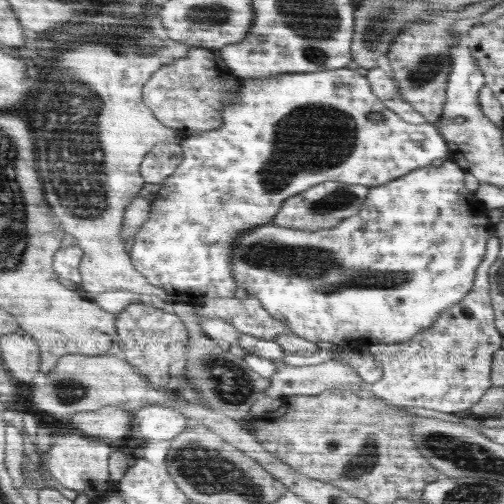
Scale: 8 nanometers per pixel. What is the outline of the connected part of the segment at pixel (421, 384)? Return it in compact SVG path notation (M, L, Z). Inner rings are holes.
M489 238L484 259L474 278L474 287L460 302L442 310L430 329L410 340L364 347L382 364L382 379L368 385L373 394L398 407L428 408L460 415L466 415L480 401L492 386L492 359L503 339L495 328L488 275L491 265L498 259L499 250L500 239Z

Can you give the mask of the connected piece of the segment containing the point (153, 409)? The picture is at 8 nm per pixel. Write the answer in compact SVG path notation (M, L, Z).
M150 404L134 414L132 438L170 440L186 428L186 416L164 404Z

